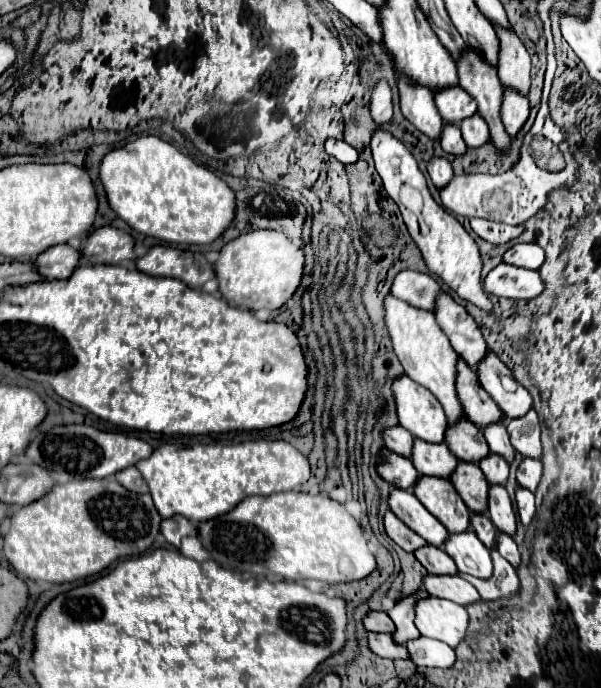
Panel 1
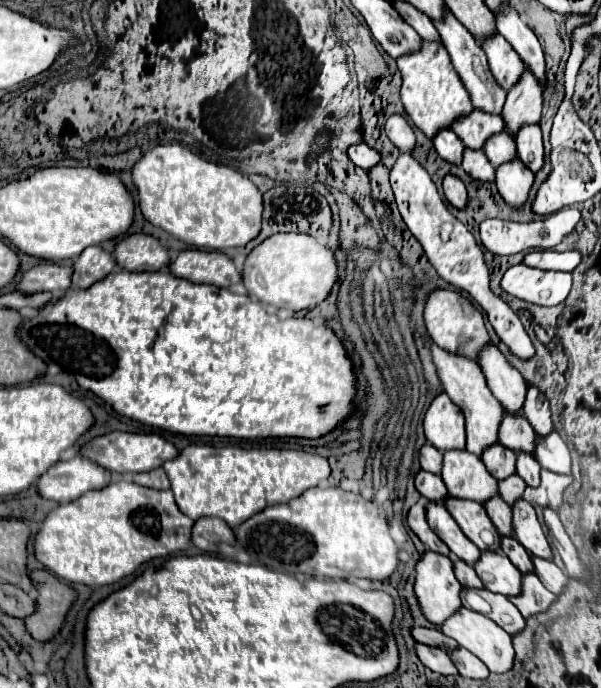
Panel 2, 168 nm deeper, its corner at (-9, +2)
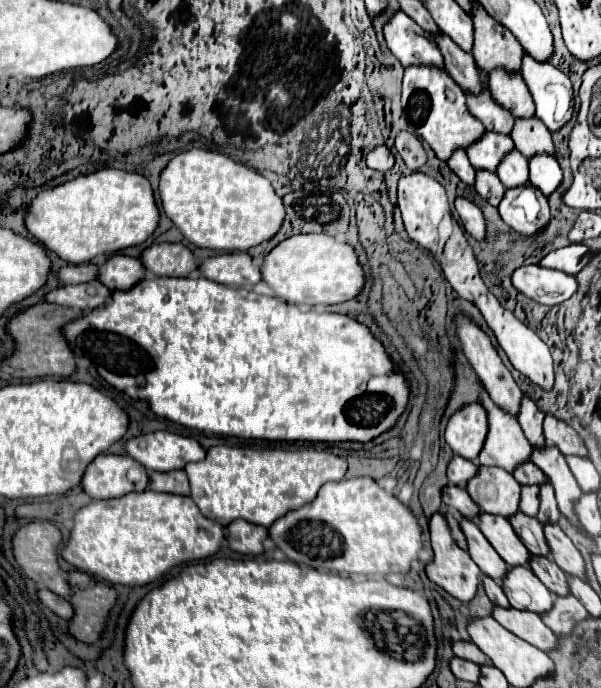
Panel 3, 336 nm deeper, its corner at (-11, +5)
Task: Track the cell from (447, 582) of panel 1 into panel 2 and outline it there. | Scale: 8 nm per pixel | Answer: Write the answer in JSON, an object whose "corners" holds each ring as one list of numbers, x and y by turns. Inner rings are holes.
{"corners":[[470,590,462,592,464,606,472,606,472,610,486,614,508,634,520,634,526,628,526,618,518,612,518,608,502,594,494,594,490,590]]}

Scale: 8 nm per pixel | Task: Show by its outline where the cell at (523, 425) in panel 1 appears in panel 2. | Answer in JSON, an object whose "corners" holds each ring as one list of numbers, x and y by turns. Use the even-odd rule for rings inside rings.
{"corners":[[552,432,546,438,536,440,536,460,542,468,556,474,572,474,572,458,566,442,558,432]]}

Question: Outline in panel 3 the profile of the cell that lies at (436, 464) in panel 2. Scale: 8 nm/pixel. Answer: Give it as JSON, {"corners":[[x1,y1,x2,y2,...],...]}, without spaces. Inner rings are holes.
{"corners":[[454,455,448,463,448,469,446,469,446,475,448,475,448,483,452,485,458,485,458,487,464,487,466,481,476,475,476,463,474,461,468,461,464,457,458,457]]}

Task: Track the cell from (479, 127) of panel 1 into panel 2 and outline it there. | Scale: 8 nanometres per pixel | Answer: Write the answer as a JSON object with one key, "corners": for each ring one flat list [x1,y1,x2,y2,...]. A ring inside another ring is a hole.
{"corners":[[506,132,494,134,494,136,486,142,484,154,486,154,486,158,490,160,490,164,492,164,494,168,498,168,498,166,504,164,504,162,516,160,516,142,514,142,510,136,506,136]]}

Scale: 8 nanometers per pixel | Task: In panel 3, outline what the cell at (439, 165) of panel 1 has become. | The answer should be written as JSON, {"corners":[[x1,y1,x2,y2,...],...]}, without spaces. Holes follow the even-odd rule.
{"corners":[[456,197,454,207,456,207,458,215,460,215,460,221,462,221,464,229,466,229,472,237,482,239,484,233,486,233,486,225,484,225,482,211,480,211,472,201,468,201,466,197]]}

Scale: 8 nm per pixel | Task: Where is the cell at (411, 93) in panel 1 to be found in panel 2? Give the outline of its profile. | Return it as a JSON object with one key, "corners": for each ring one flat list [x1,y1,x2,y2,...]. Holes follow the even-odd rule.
{"corners":[[452,130,438,132,436,138,434,138,434,148,436,148,436,152,440,154,442,160,446,160,450,164,460,164,462,162,464,144,460,142,460,138]]}

